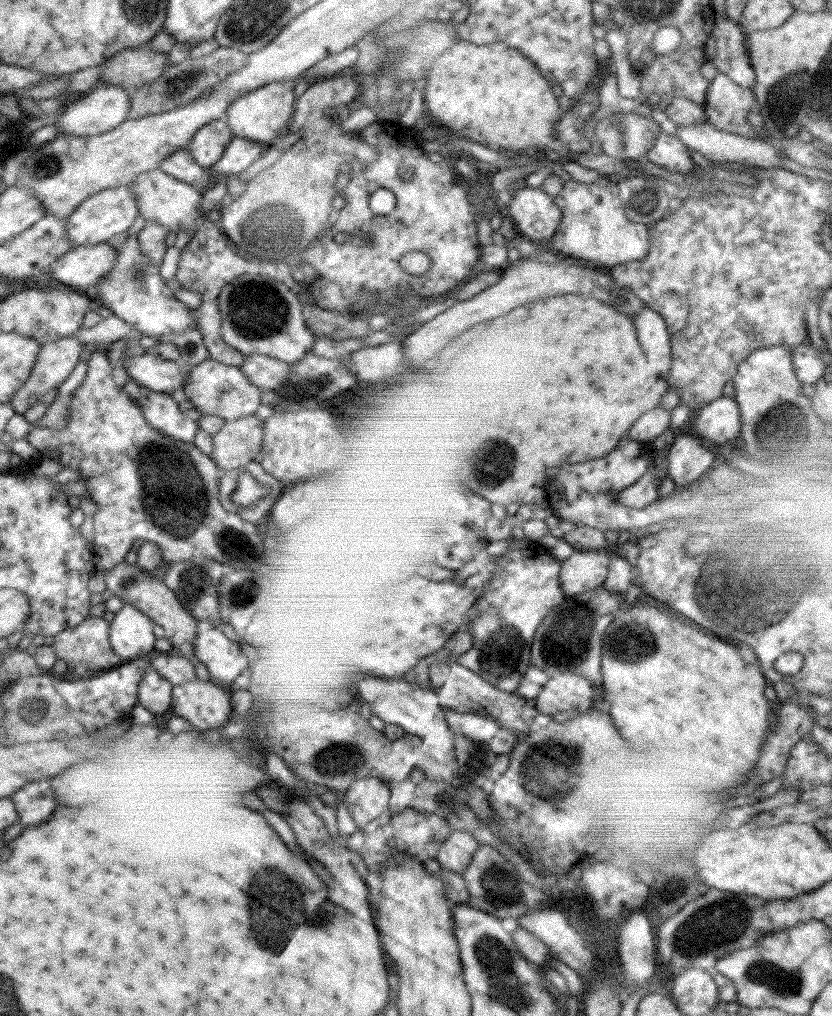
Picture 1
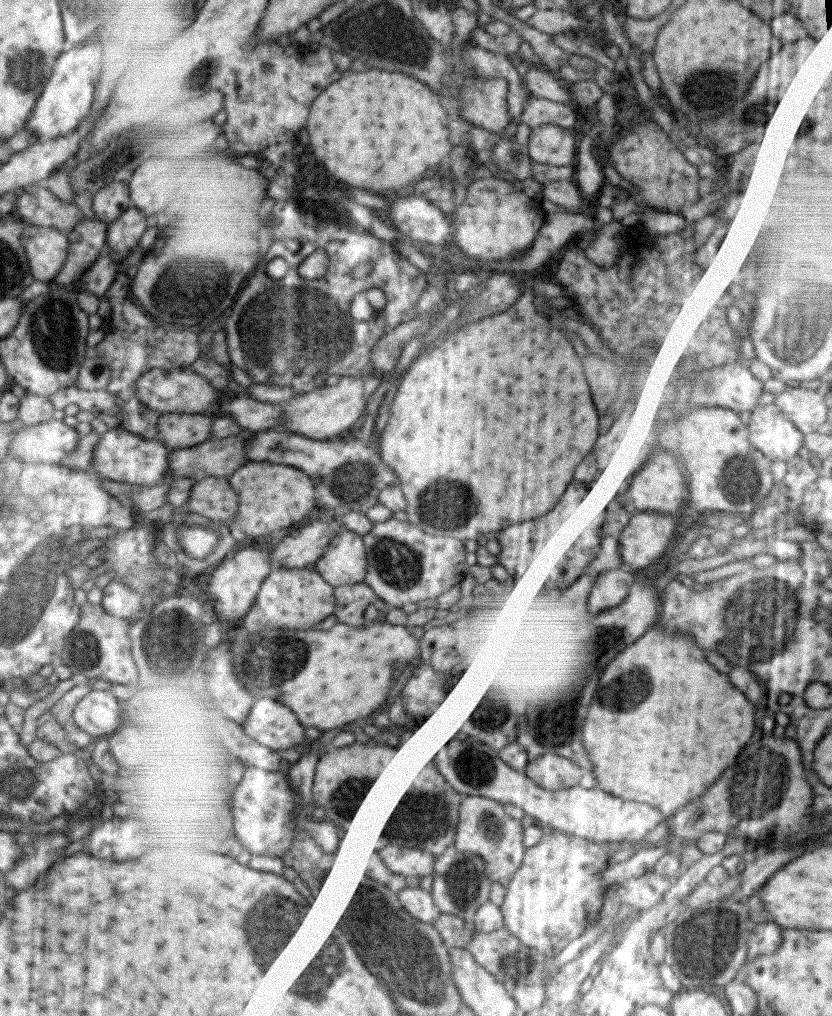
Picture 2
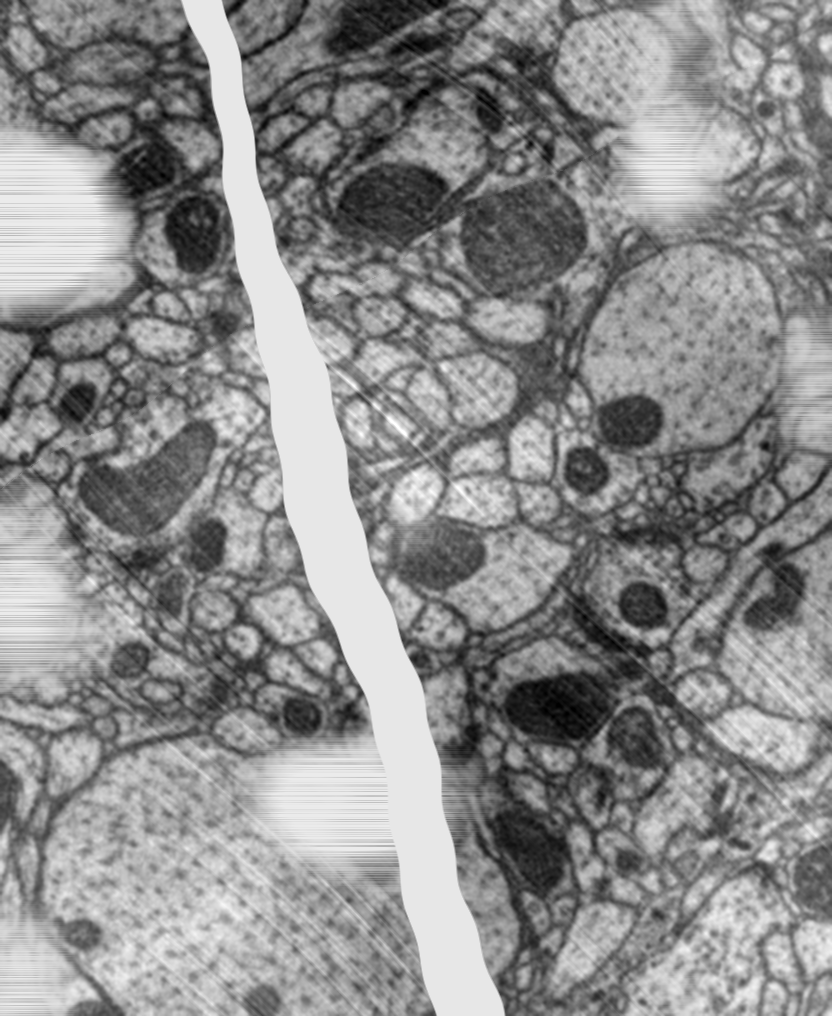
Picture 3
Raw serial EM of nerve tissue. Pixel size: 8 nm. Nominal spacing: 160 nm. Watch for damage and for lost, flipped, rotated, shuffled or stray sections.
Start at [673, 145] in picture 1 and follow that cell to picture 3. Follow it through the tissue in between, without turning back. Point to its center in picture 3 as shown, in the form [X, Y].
[786, 81]

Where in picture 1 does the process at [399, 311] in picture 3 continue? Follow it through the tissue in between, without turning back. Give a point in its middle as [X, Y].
[267, 373]

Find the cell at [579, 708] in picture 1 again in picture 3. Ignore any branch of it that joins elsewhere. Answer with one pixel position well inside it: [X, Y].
[704, 694]

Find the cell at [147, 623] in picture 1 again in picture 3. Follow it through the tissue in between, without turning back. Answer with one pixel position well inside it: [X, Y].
[213, 611]

